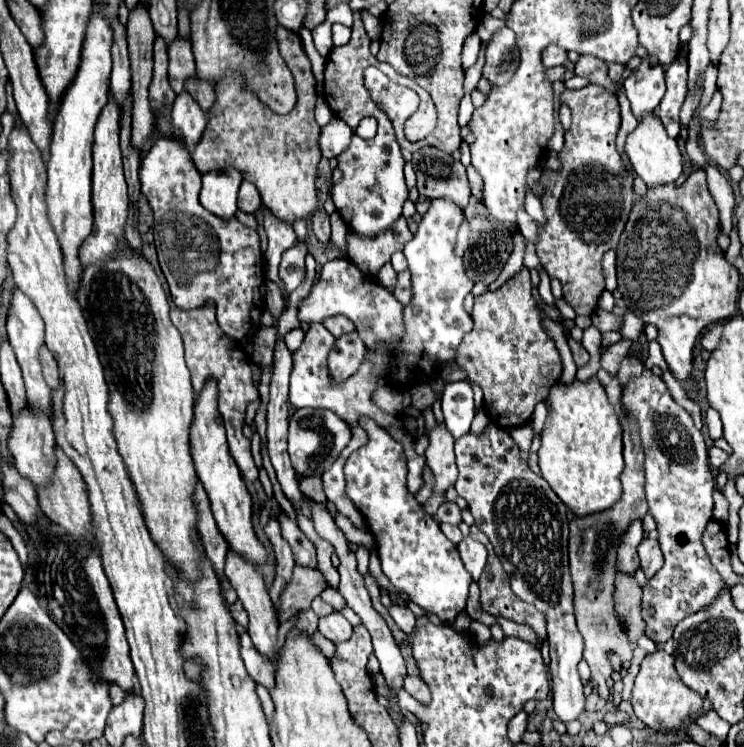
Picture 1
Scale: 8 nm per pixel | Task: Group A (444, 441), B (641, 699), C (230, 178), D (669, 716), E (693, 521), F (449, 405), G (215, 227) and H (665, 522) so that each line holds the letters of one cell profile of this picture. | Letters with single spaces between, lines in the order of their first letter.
A
B D
C
E H
F
G

